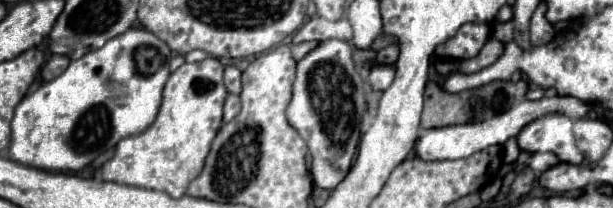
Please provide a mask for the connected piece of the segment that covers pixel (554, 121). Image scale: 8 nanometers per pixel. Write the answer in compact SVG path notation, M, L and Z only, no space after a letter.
M548 114L532 120L518 134L518 144L522 150L534 152L554 152L562 162L582 164L582 152L574 144L572 118L566 114Z

